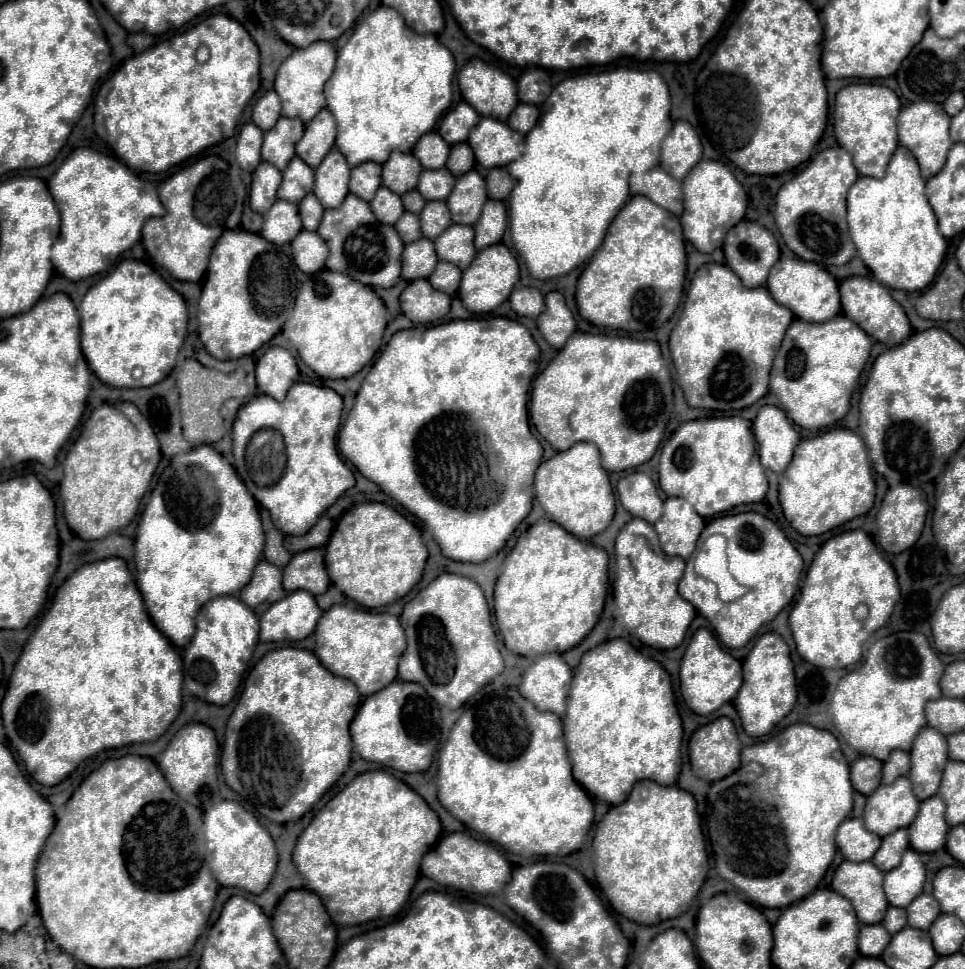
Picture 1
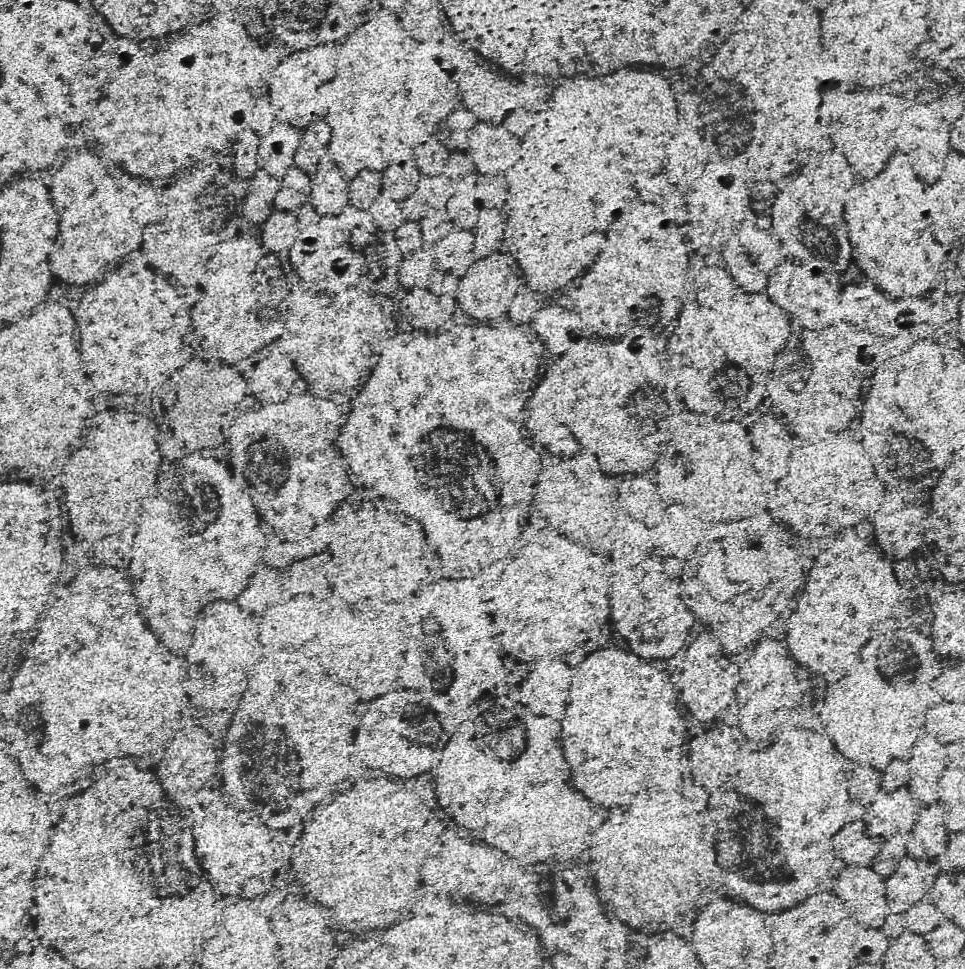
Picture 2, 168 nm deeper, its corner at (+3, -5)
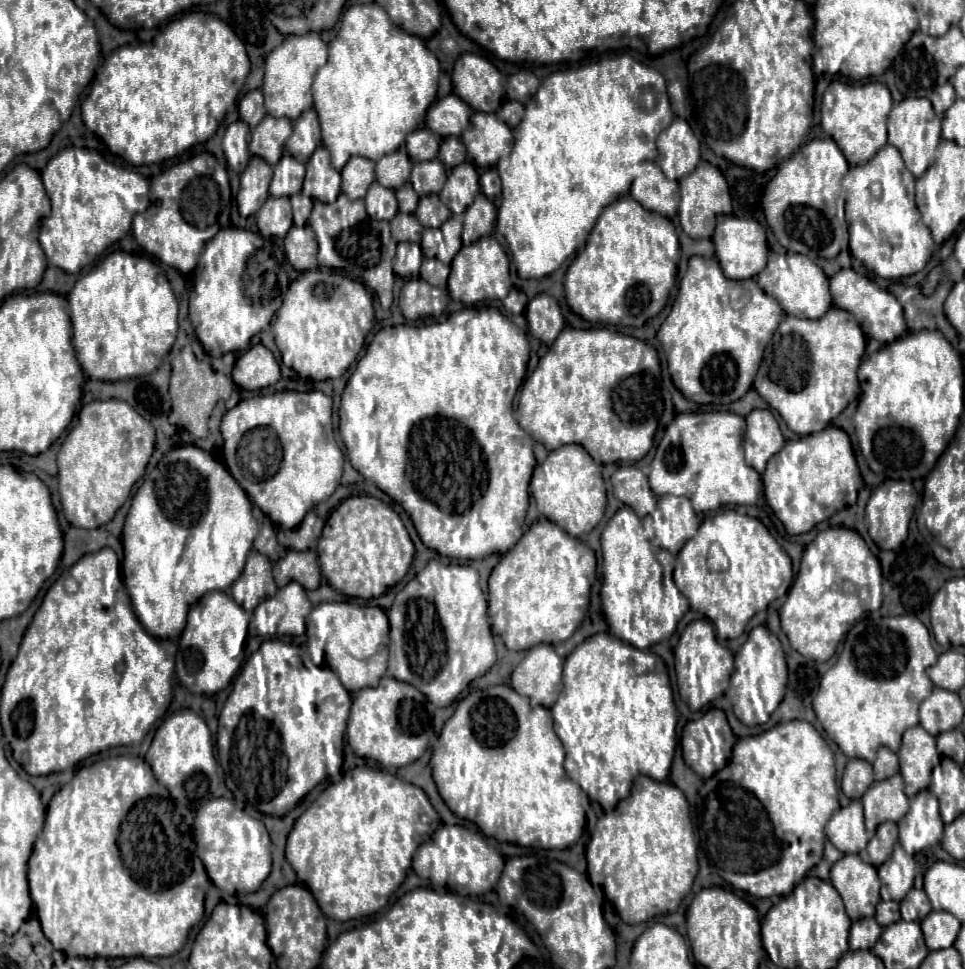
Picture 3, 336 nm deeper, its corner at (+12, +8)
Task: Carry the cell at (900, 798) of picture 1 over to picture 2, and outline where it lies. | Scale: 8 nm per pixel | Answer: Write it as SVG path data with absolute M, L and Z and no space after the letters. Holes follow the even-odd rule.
M897 786L893 792L881 790L881 796L867 808L865 822L869 824L869 836L877 844L883 844L893 834L907 834L917 824L911 790L907 786Z

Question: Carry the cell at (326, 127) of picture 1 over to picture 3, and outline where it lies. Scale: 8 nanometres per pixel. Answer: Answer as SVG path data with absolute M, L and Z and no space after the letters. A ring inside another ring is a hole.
M308 109L294 121L294 131L288 137L286 151L294 155L300 163L306 163L318 145L320 145L318 115L314 109Z

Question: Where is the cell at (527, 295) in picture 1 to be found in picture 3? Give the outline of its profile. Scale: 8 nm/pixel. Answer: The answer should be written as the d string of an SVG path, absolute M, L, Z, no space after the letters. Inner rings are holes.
M512 289L502 303L504 303L504 309L506 309L506 311L518 315L518 313L524 313L524 307L526 307L526 303L528 303L528 297L526 297L520 289Z

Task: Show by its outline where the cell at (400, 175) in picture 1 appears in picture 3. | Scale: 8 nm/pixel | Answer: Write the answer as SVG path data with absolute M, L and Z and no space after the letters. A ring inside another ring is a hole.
M396 151L376 161L376 179L380 185L388 189L402 187L410 179L410 171L412 171L412 161L408 159L406 151Z

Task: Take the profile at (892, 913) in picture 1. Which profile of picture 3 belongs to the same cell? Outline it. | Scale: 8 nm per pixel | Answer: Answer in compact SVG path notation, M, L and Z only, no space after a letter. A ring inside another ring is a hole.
M882 901L882 903L878 903L878 907L876 907L876 921L882 927L886 927L886 925L898 921L898 919L900 919L900 909L898 909L896 901Z

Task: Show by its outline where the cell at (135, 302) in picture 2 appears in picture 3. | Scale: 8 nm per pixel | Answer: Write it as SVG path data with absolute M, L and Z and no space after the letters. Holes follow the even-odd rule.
M114 251L98 263L88 275L80 277L68 293L69 316L72 319L72 343L84 375L100 381L132 379L152 373L160 357L170 351L178 331L178 301L160 267L143 255Z

